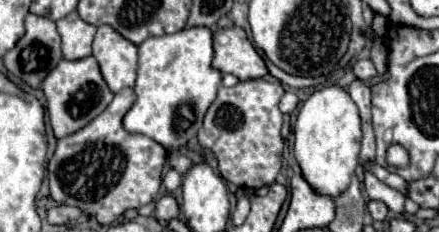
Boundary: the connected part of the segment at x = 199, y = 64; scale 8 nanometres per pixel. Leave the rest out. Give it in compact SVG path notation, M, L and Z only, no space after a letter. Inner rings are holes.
M187 27L171 35L149 37L139 45L139 69L135 93L137 101L123 117L129 133L141 133L165 149L183 147L197 135L205 111L213 103L221 85L221 71L213 65L213 31L209 27Z

